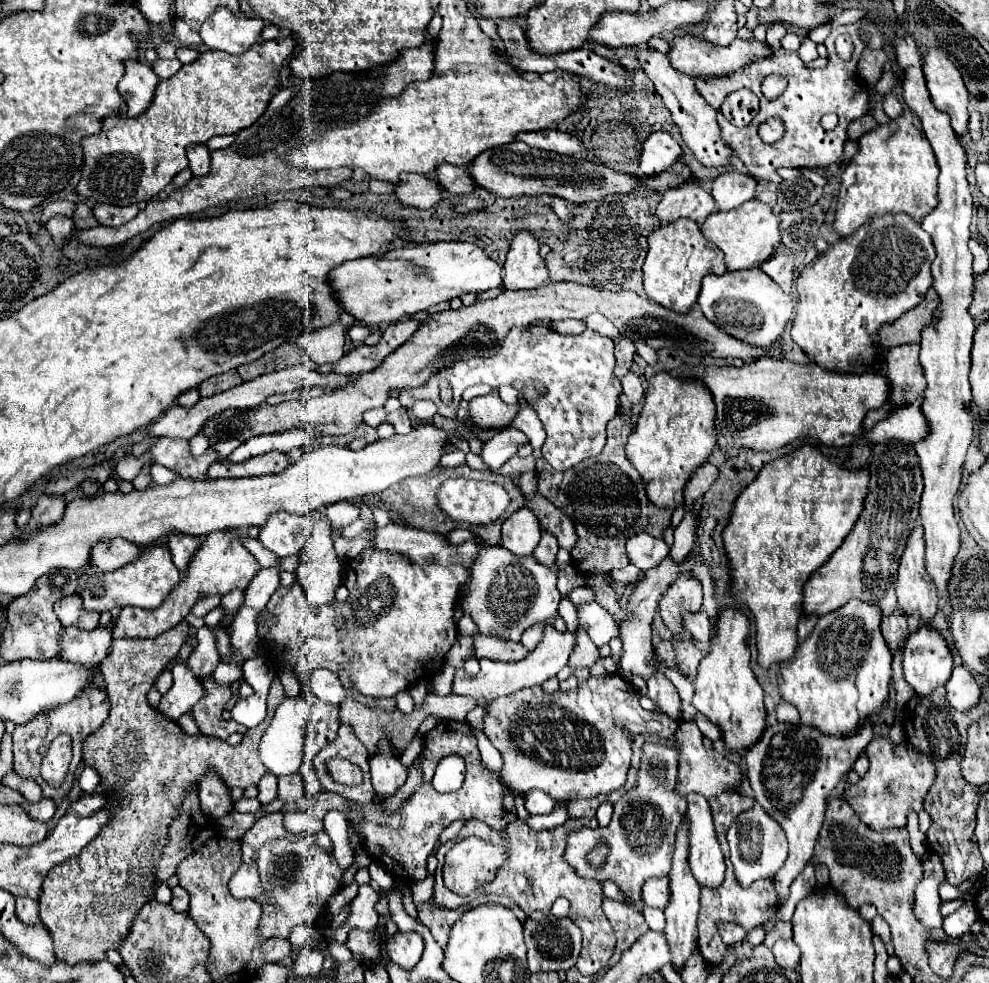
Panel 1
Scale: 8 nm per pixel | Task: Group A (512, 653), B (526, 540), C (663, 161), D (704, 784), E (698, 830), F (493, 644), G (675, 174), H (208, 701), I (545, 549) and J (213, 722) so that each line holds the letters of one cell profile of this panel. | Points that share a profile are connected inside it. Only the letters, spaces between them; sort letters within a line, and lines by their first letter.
A F
B
C
D
E
G
H J
I

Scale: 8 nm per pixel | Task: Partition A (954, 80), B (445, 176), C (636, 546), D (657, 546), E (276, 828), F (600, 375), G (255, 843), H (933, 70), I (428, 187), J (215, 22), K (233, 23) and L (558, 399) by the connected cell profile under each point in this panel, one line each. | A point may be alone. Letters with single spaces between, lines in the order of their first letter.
A H
B
C D
E G
F L
I
J K

